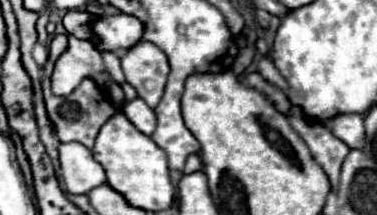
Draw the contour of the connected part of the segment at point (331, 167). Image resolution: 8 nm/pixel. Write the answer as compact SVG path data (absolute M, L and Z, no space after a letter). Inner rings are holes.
M296 106L292 108L288 120L290 120L292 128L300 134L300 138L308 144L314 160L322 166L322 170L330 178L332 192L336 192L336 184L340 180L340 168L342 168L342 162L344 162L346 154L350 152L350 148L342 140L338 140L324 124L306 120L304 114L300 112L300 108L296 108Z

